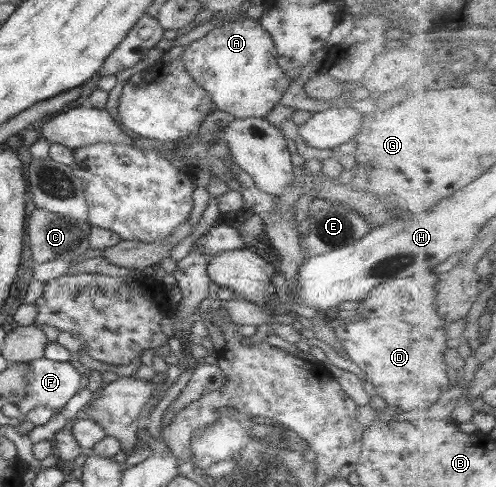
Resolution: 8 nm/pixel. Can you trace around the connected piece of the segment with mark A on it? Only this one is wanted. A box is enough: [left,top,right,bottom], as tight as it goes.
[181,20,291,119]

